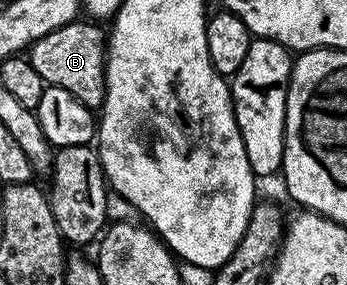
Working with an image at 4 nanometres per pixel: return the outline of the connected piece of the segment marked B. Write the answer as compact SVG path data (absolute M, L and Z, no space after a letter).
M76 19L65 27L37 39L31 44L29 59L37 70L37 75L47 85L65 87L65 91L77 95L85 107L92 111L102 110L103 100L107 94L107 42L108 34L98 29L91 19Z

